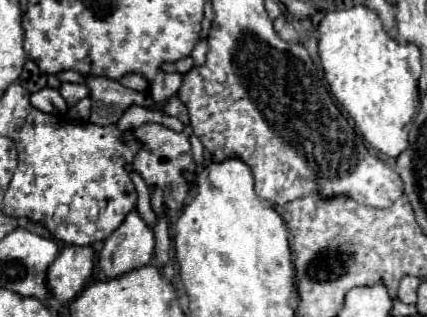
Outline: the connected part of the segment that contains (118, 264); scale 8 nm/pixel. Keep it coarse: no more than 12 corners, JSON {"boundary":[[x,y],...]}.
{"boundary":[[130,210],[100,250],[108,278],[146,266],[154,230]]}

